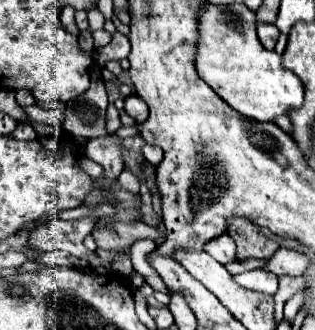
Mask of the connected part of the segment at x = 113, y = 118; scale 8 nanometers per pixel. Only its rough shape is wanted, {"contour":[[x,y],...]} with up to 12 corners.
{"contour":[[108,105],[105,122],[107,134],[114,134],[122,125],[119,112]]}

